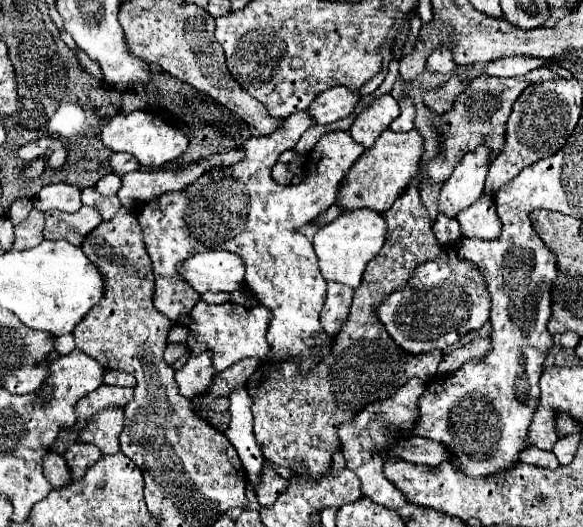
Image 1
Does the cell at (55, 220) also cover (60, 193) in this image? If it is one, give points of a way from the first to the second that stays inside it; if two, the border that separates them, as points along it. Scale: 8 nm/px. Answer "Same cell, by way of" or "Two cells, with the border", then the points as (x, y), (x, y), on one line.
Two cells, with the border (45, 214), (46, 211), (50, 211), (50, 209), (65, 211), (66, 213), (75, 213), (76, 211), (79, 211), (83, 207), (83, 205)

